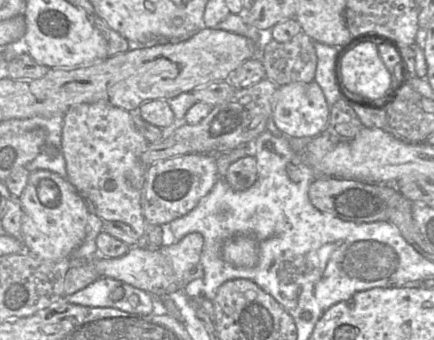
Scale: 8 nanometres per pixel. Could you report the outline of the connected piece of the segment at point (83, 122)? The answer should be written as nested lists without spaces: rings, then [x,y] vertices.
[[[100,102],[80,104],[71,107],[64,115],[61,145],[67,180],[85,200],[89,211],[104,222],[121,221],[129,225],[140,238],[143,238],[146,228],[141,196],[148,169],[148,166],[141,161],[141,156],[148,144],[136,128],[131,113],[110,104]]]

